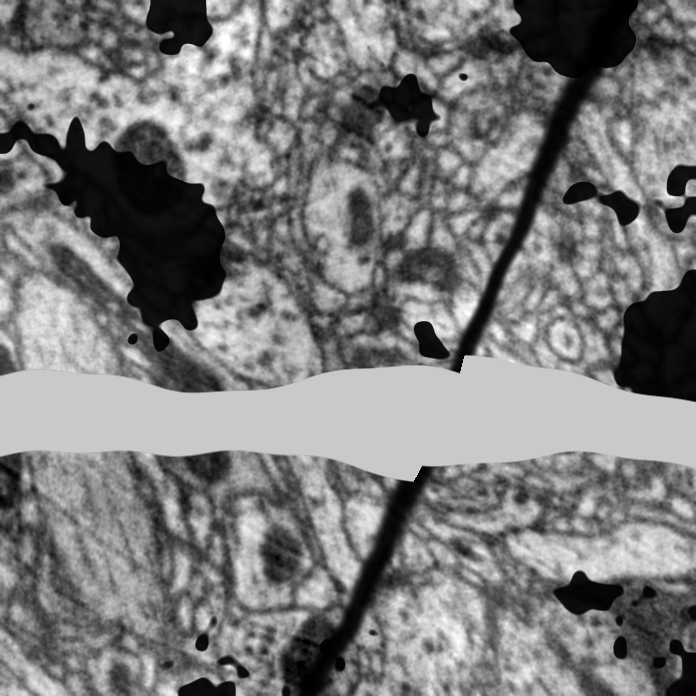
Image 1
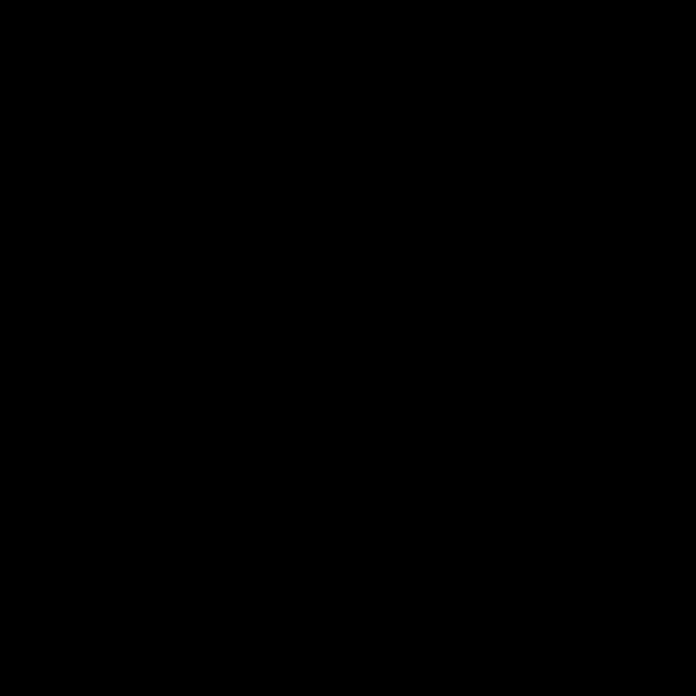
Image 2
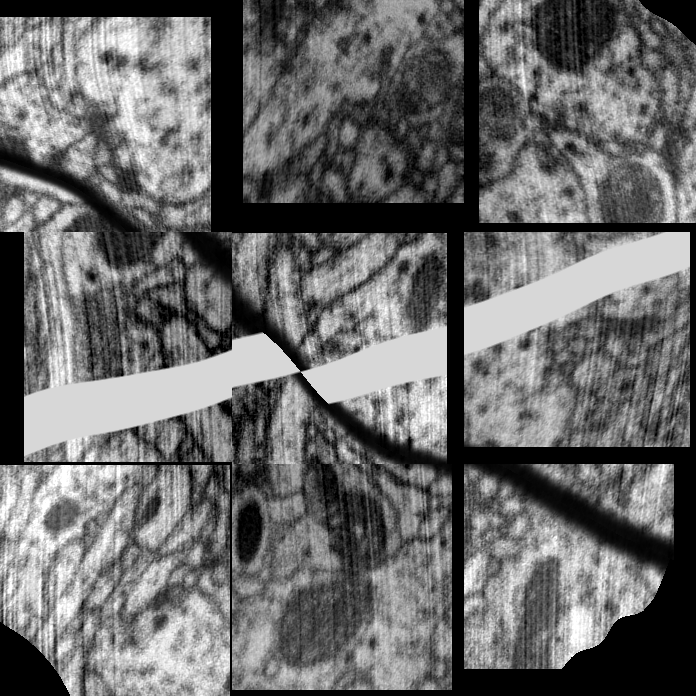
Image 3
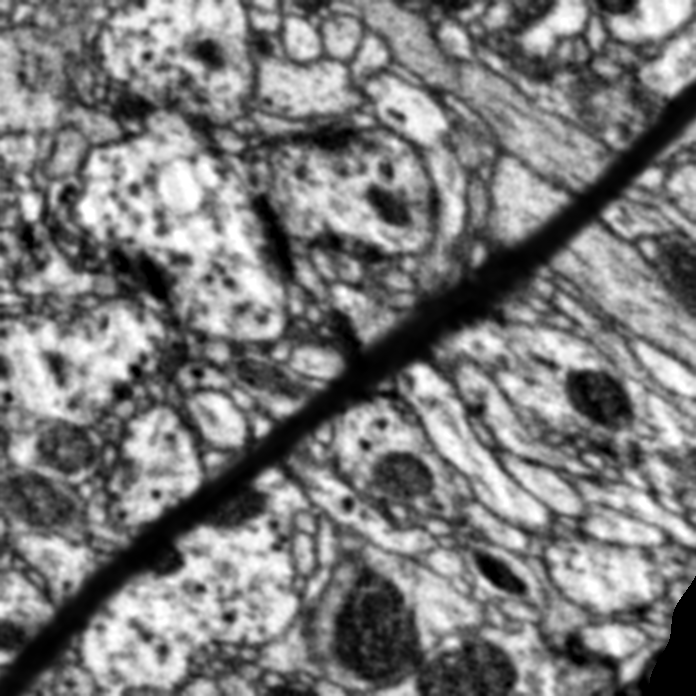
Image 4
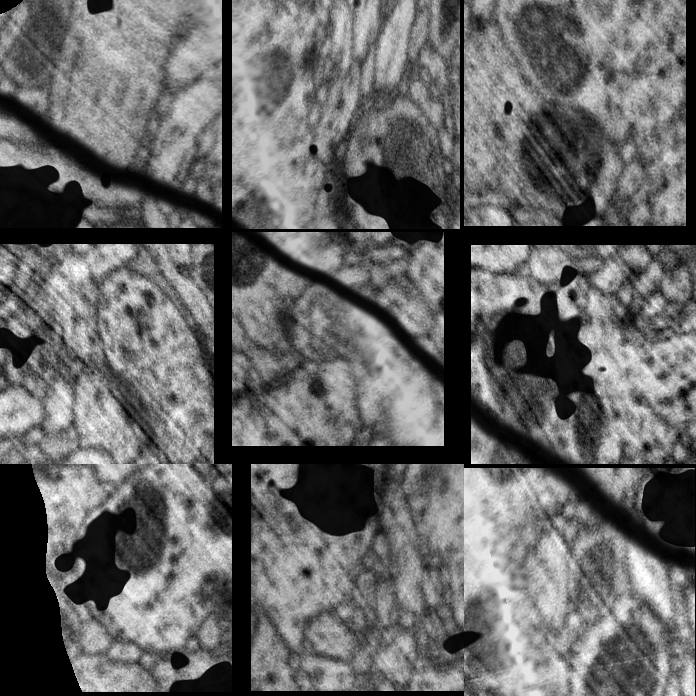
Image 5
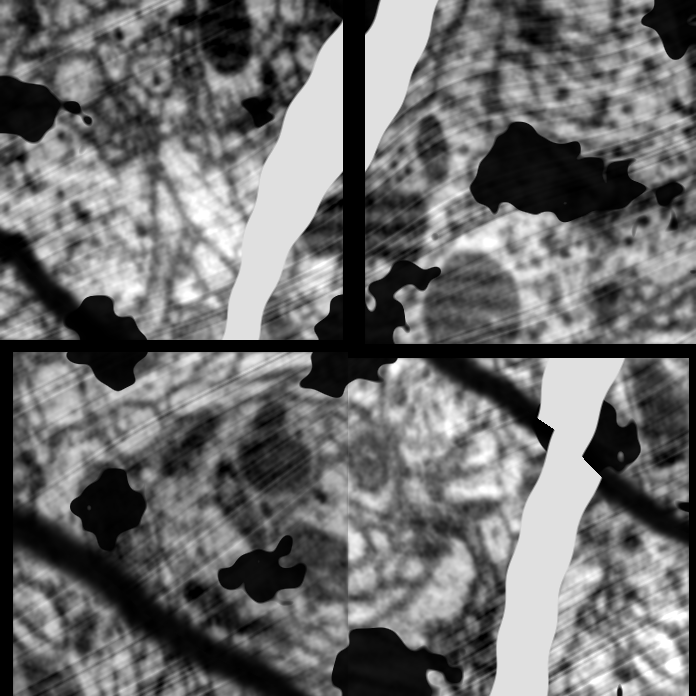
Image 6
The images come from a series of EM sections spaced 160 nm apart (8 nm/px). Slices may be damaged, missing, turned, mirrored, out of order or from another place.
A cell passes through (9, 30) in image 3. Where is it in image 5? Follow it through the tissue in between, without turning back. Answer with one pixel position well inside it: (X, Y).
(100, 418)

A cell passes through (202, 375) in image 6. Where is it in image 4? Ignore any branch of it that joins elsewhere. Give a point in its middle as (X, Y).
(293, 656)

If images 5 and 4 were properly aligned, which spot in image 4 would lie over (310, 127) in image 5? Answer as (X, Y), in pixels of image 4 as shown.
(510, 407)

